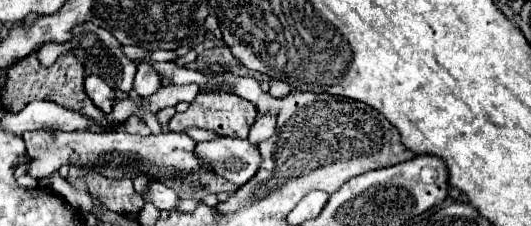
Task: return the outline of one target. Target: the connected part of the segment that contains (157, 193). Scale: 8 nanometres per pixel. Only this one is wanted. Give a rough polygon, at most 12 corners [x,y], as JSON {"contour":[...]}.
{"contour":[[162,182],[148,186],[148,198],[160,210],[178,210],[178,194]]}

